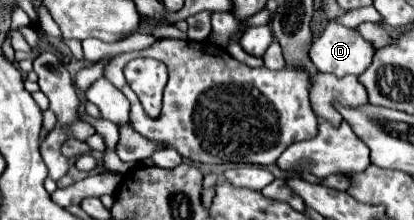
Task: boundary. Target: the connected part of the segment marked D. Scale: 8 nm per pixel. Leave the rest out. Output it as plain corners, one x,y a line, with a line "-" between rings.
327,21
323,33
311,45
309,59
315,69
323,73
337,77
361,75
371,65
375,51
357,29
345,27
339,21

